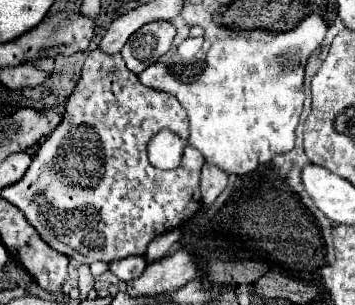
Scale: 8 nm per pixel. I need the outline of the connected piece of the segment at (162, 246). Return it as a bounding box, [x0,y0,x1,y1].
[145,228,181,262]

